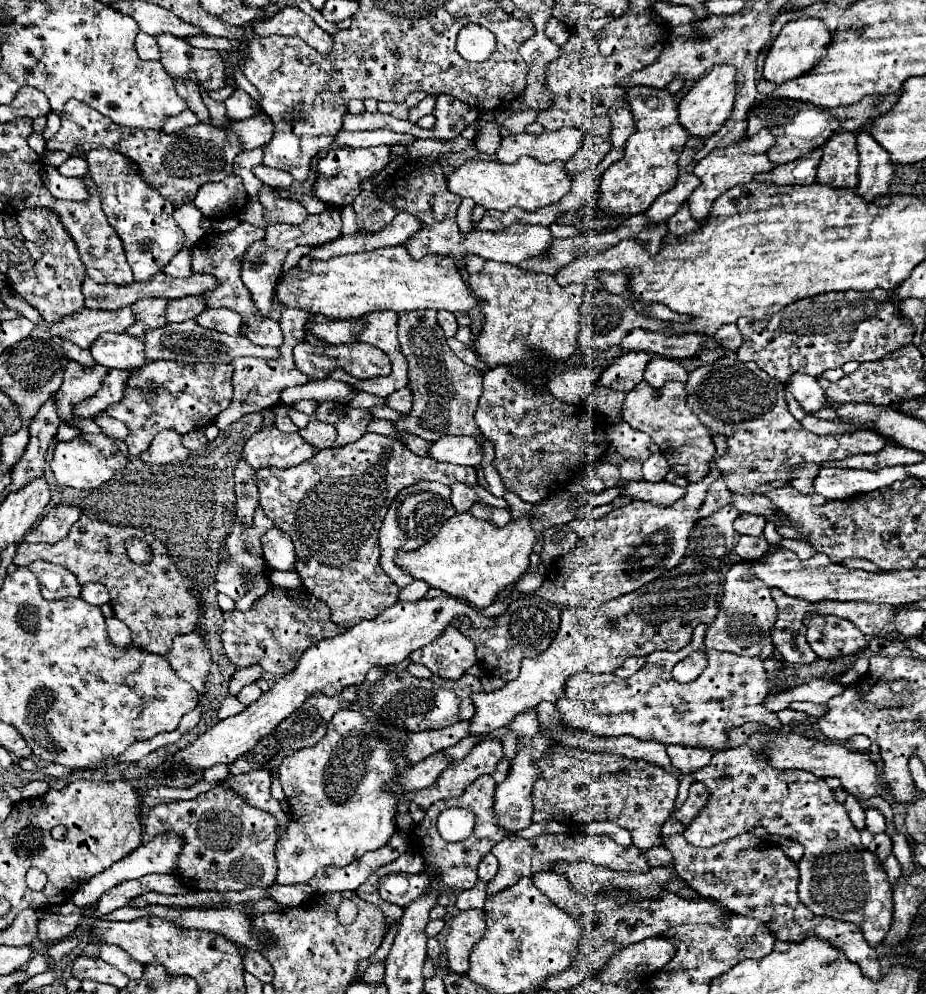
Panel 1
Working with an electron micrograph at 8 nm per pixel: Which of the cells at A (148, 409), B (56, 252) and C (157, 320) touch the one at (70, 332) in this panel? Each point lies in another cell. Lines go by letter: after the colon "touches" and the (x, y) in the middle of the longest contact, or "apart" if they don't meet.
A: apart
B: touches (64, 316)
C: touches (135, 318)

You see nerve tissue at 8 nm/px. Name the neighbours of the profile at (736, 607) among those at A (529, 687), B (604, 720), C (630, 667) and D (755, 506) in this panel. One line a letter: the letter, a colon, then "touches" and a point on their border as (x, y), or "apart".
A: touches (719, 601)
B: touches (727, 651)
C: apart
D: apart

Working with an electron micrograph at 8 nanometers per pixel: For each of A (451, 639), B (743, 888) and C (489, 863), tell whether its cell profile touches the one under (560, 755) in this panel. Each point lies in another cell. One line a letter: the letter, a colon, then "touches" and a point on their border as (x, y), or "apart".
A: apart
B: touches (662, 828)
C: apart

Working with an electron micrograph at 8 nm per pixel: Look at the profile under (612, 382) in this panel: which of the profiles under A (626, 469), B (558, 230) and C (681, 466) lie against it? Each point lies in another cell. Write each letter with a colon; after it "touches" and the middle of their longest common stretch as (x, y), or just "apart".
A: apart
B: apart
C: touches (634, 386)

